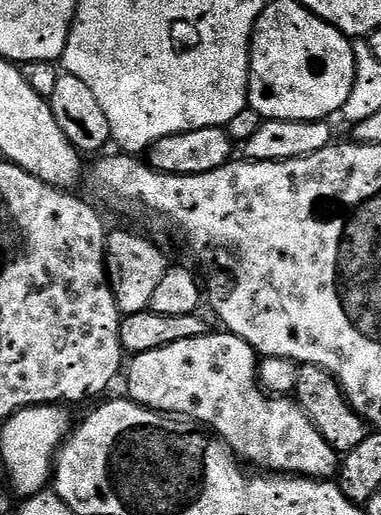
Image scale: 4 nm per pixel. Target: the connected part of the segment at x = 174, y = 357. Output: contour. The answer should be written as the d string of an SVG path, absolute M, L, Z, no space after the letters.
M209 333L207 335L199 335L198 337L190 337L190 341L174 341L174 345L162 345L162 349L150 349L150 353L131 356L130 362L126 367L126 375L128 371L127 398L138 405L147 407L150 411L158 411L173 417L183 417L189 421L207 425L213 432L215 432L222 442L224 442L224 446L232 451L232 454L235 455L237 459L243 461L245 464L253 463L253 465L256 466L256 469L259 469L261 472L279 473L281 475L298 475L309 479L323 479L325 481L331 480L340 470L341 456L326 441L326 437L322 437L322 433L318 433L314 421L310 421L310 417L300 408L300 405L296 402L295 398L270 395L260 386L258 356L256 350L246 341L242 341L242 337L238 337L231 333L219 334L220 335Z

